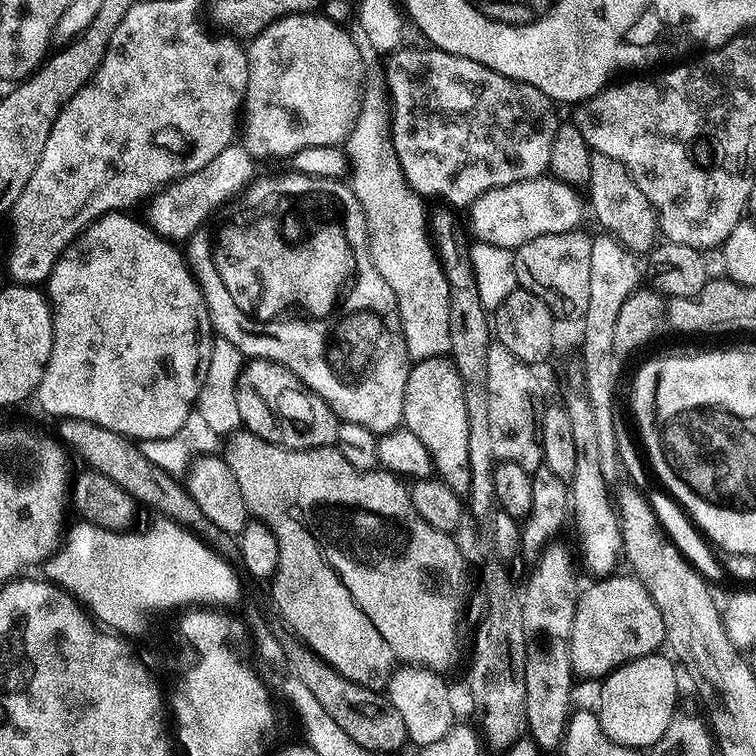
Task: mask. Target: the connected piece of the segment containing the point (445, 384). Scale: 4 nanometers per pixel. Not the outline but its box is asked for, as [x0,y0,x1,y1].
[404,356,470,493]

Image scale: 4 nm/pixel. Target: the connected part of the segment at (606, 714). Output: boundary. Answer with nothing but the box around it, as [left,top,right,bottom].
[598,655,680,750]

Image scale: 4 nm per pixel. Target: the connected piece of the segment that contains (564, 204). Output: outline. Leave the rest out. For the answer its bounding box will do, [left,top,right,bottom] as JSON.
[470,178,586,250]

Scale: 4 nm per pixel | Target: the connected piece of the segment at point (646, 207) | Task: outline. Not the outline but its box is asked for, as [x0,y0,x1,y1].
[586,152,658,254]

